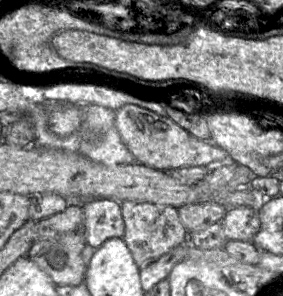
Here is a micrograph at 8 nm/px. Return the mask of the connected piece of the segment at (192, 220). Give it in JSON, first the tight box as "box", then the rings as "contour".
{"box":[178,202,228,239],"contour":[[[202,202],[184,205],[178,209],[178,214],[180,221],[182,222],[183,226],[186,228],[188,232],[189,239],[189,234],[206,229],[214,223],[221,222],[225,217],[227,209],[228,208],[226,206],[219,203]]]}

